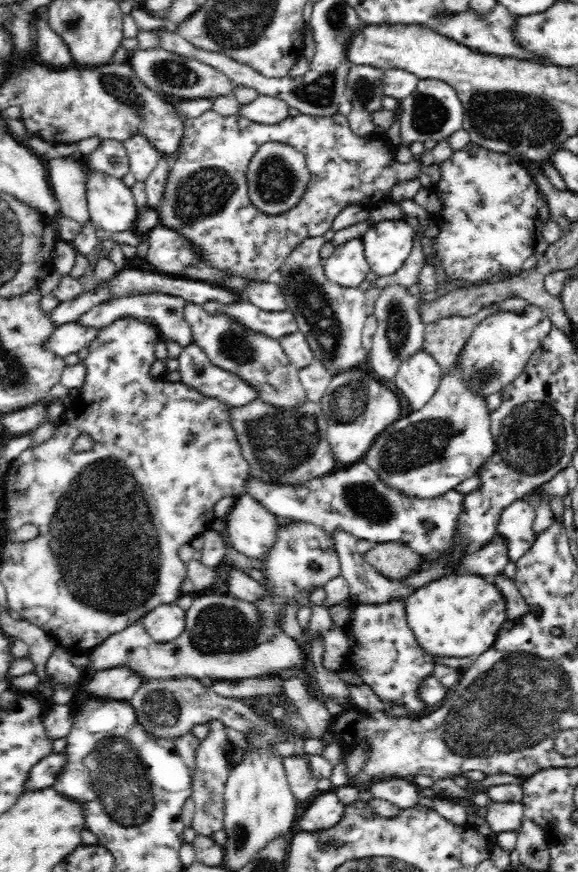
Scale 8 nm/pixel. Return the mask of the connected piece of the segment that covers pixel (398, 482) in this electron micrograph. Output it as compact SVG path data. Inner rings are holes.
M454 364L448 375L440 381L436 392L420 410L399 418L374 438L362 463L372 467L388 489L394 489L406 497L431 499L454 490L460 482L476 476L478 469L493 456L496 448L490 433L490 412L484 399L470 391L466 381L458 375Z

